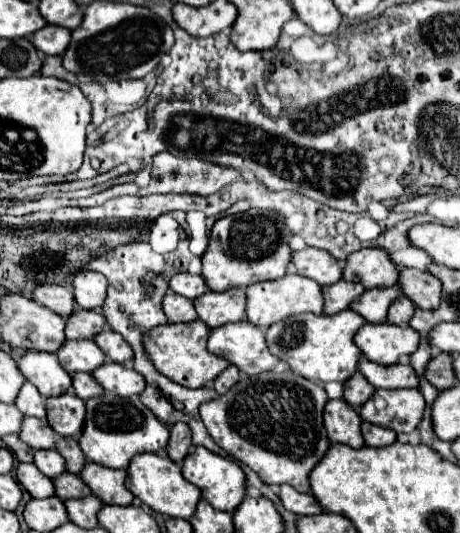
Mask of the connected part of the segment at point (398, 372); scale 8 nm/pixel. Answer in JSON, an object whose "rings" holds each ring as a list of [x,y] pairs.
{"rings":[[[366,357],[360,359],[358,369],[366,375],[366,379],[378,389],[398,389],[398,387],[418,387],[420,379],[414,371],[414,367],[408,363],[396,363],[396,365],[378,365],[372,361],[366,361]]]}

